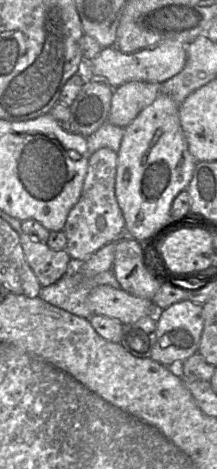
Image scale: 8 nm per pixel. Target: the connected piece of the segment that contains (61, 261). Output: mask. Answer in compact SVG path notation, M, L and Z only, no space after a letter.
M26 233L20 235L20 243L25 259L42 287L57 282L67 272L71 257L65 249L55 251Z

